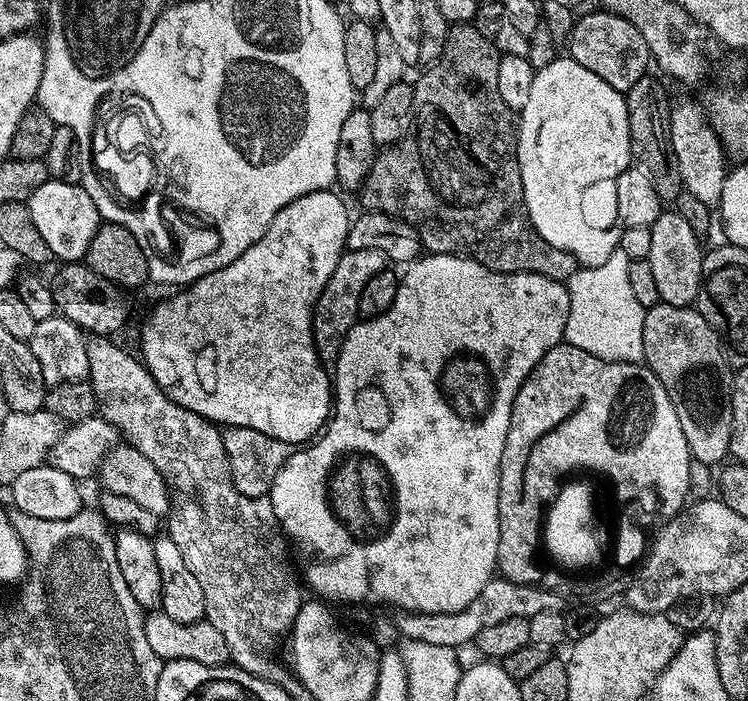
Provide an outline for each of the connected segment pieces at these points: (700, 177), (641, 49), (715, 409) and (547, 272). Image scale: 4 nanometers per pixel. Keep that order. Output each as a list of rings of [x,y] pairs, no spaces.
[[[673,99],[668,109],[668,137],[678,162],[678,174],[682,174],[684,191],[694,194],[698,202],[709,206],[719,205],[730,164],[724,146],[709,124],[705,111],[690,100]]]
[[[603,10],[588,12],[572,25],[572,32],[566,41],[567,55],[578,66],[586,66],[586,70],[598,74],[602,82],[614,86],[614,90],[627,94],[649,71],[648,56],[650,50],[646,46],[646,38],[626,22],[626,18],[618,18],[618,14],[610,14]]]
[[[659,303],[644,313],[642,350],[643,363],[662,382],[666,394],[670,394],[670,402],[674,402],[674,414],[682,422],[682,434],[686,434],[693,461],[723,465],[729,459],[730,450],[732,376],[719,334],[695,307]]]
[[[475,23],[453,24],[448,29],[446,46],[444,53],[423,69],[417,80],[414,80],[412,93],[414,102],[412,103],[412,126],[407,134],[403,136],[397,144],[389,144],[381,147],[376,154],[374,166],[370,166],[370,174],[366,174],[364,185],[358,189],[358,196],[364,203],[365,209],[373,212],[381,212],[387,216],[393,216],[399,220],[404,220],[420,235],[421,245],[429,253],[450,254],[451,256],[468,256],[472,260],[477,260],[482,266],[486,266],[495,272],[533,272],[542,274],[551,280],[567,282],[576,273],[578,267],[576,259],[566,250],[558,250],[558,246],[550,246],[538,230],[530,222],[530,214],[526,210],[526,198],[524,197],[524,187],[522,186],[522,174],[518,166],[518,154],[516,153],[516,133],[518,131],[518,120],[514,115],[514,110],[502,102],[496,87],[498,86],[498,62],[501,53],[476,29]]]

